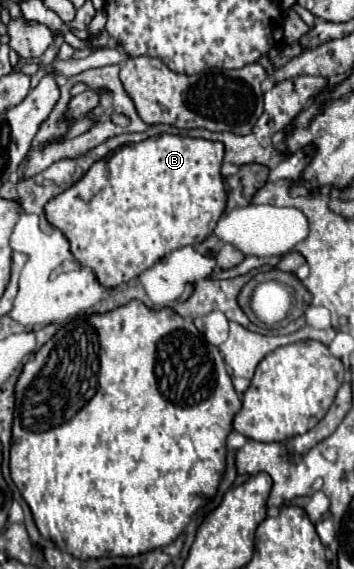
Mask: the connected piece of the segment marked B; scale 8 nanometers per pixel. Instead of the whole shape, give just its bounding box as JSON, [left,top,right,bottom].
[44,134,226,288]

